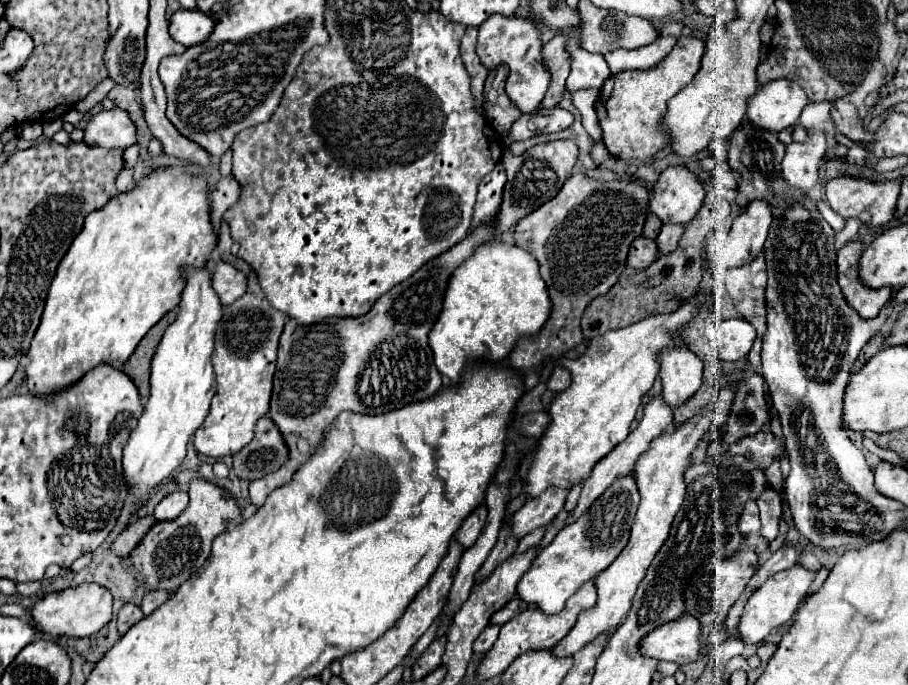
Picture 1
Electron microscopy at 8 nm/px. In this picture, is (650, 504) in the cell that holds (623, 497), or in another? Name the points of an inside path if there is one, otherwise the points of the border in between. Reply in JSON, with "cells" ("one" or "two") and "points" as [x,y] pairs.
{"cells":"two","points":[[600,573],[611,566],[615,558],[621,554],[623,548],[629,543],[631,528],[633,527],[640,502],[639,489],[637,488],[634,475]]}

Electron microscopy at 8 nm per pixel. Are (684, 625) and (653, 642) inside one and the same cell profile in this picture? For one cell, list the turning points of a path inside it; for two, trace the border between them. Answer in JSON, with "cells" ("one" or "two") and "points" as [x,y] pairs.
{"cells":"one","points":[[661,642]]}

